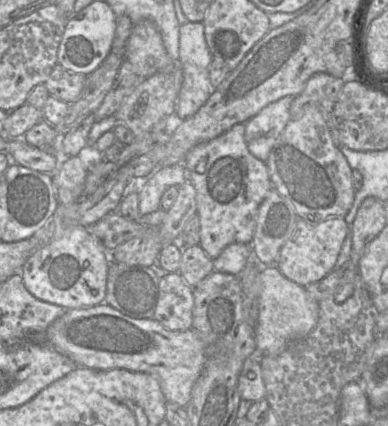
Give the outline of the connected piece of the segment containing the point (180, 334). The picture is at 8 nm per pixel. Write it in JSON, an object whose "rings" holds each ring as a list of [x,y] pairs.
{"rings":[[[105,302],[89,308],[69,309],[33,340],[50,345],[71,359],[78,367],[101,371],[125,369],[149,374],[158,381],[165,400],[181,407],[186,407],[189,403],[192,388],[200,377],[206,362],[206,344],[193,329],[171,331],[154,319],[128,317]]]}

